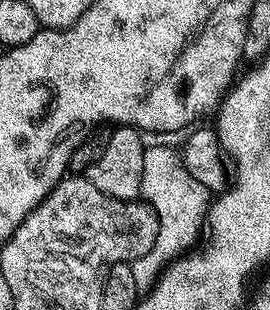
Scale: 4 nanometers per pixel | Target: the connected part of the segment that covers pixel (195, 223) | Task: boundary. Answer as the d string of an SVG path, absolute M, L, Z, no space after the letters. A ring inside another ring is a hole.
M151 143L146 150L146 179L144 181L144 196L150 206L158 214L158 237L152 246L152 250L148 250L148 254L144 254L140 258L136 258L132 262L132 274L136 274L136 282L139 289L149 290L158 282L158 277L162 275L164 266L171 262L177 261L183 254L189 253L195 247L194 235L198 231L203 231L204 221L208 216L208 209L212 203L212 196L205 184L193 176L186 163L180 155L179 149L169 148L166 144Z

